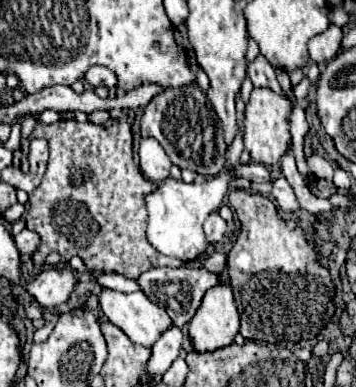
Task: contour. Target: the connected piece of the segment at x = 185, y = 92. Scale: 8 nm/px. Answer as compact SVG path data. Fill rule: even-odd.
M197 85L165 89L147 107L141 119L141 135L155 137L171 161L181 169L193 169L199 175L217 175L225 167L225 141L221 123L211 101Z

